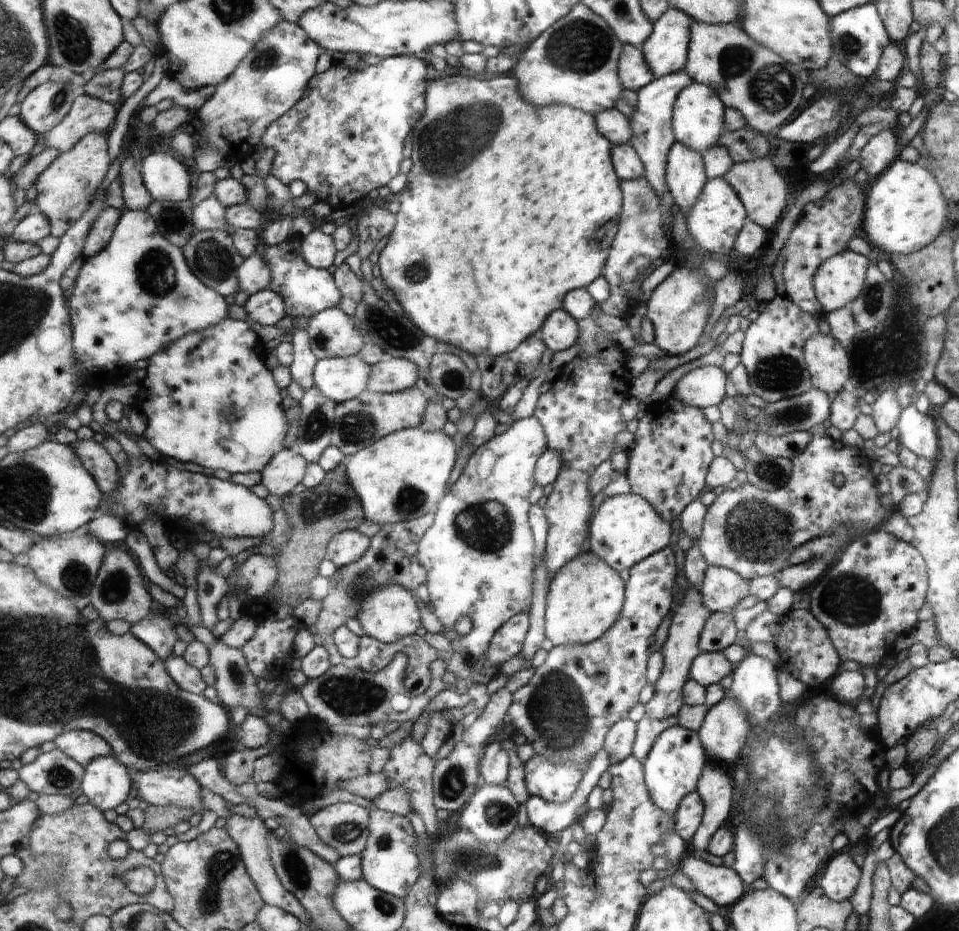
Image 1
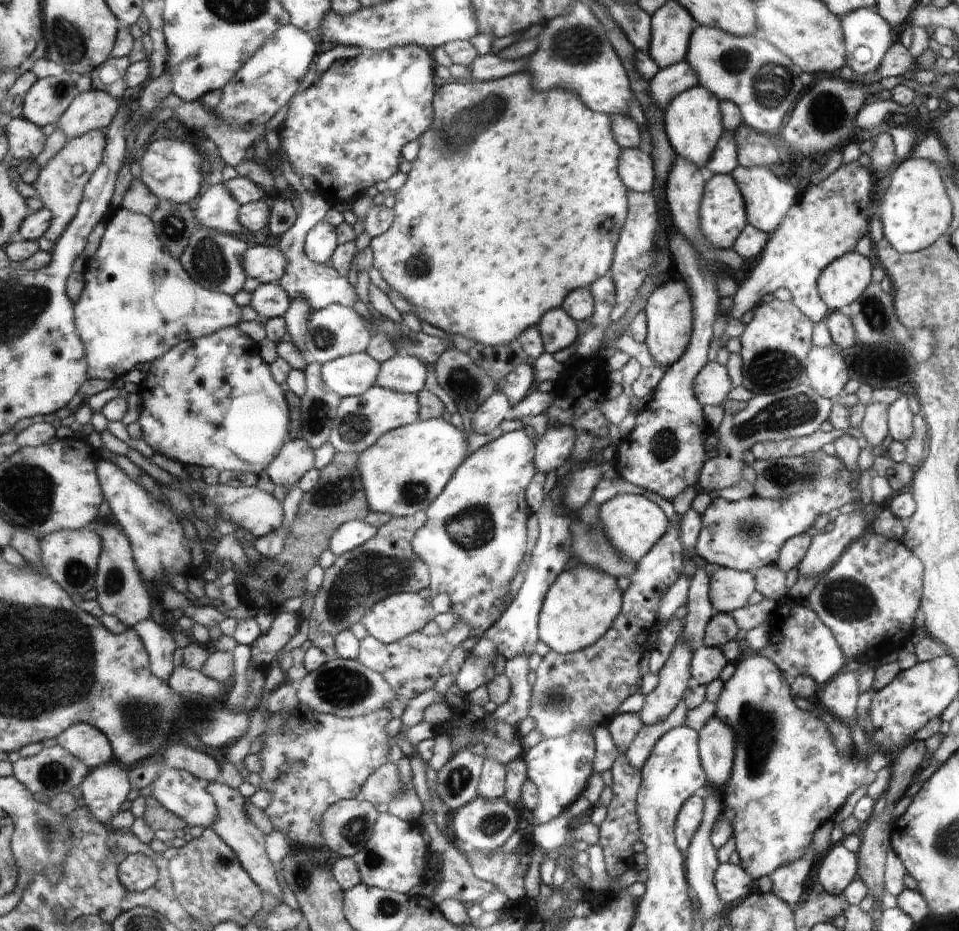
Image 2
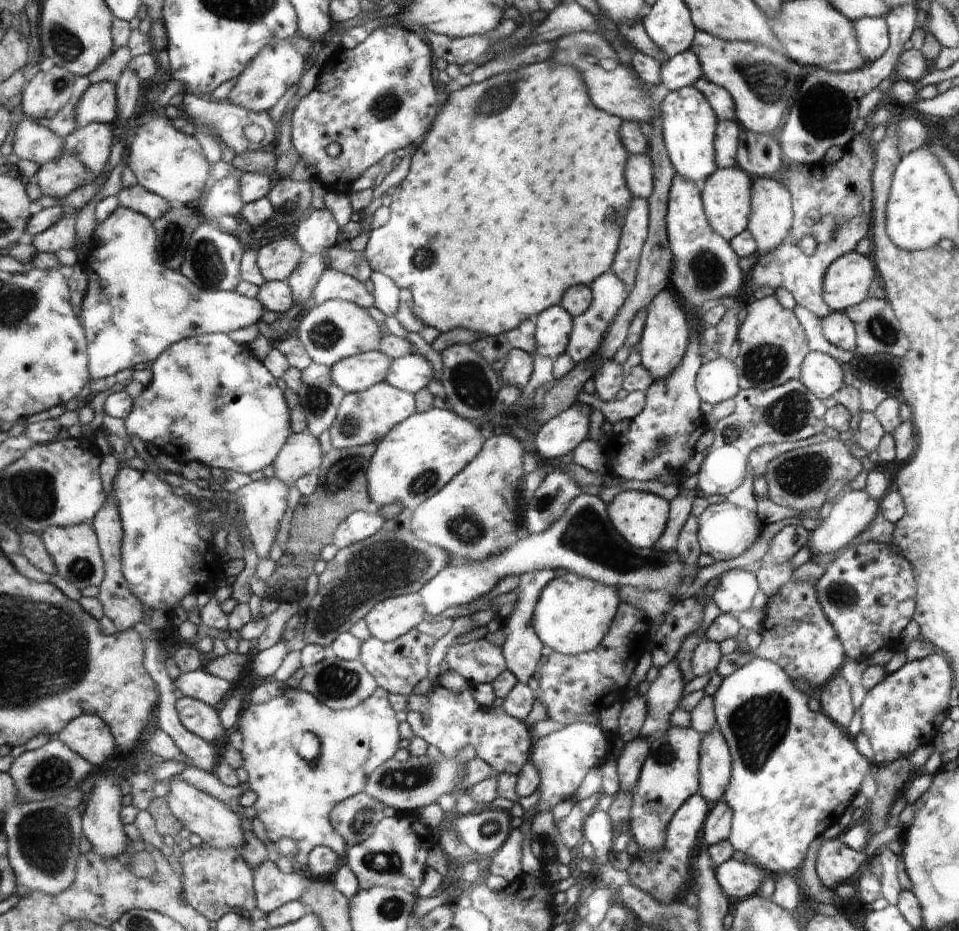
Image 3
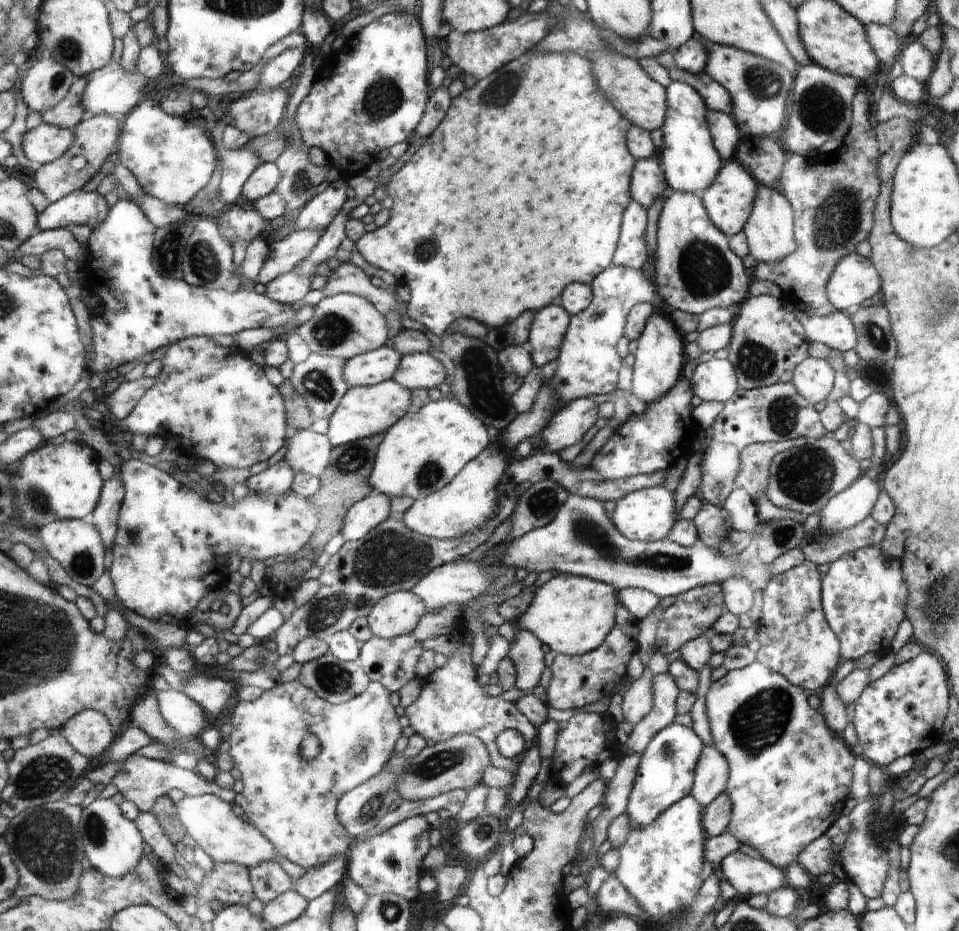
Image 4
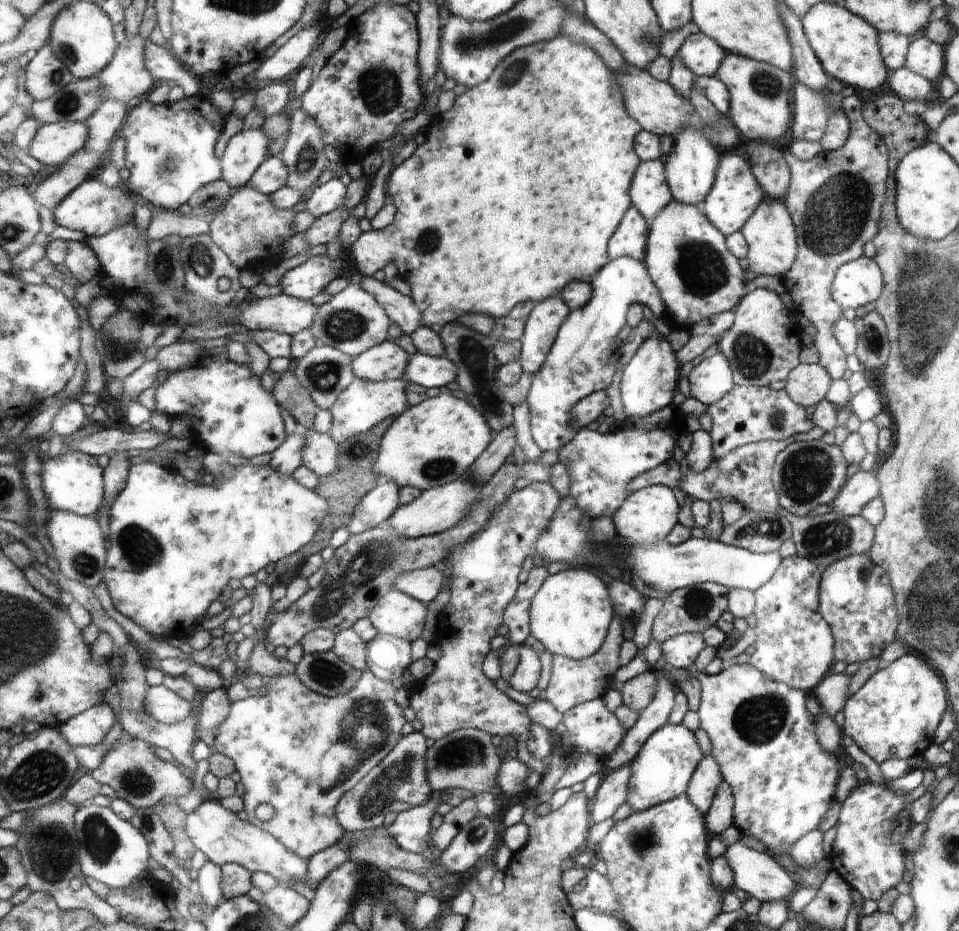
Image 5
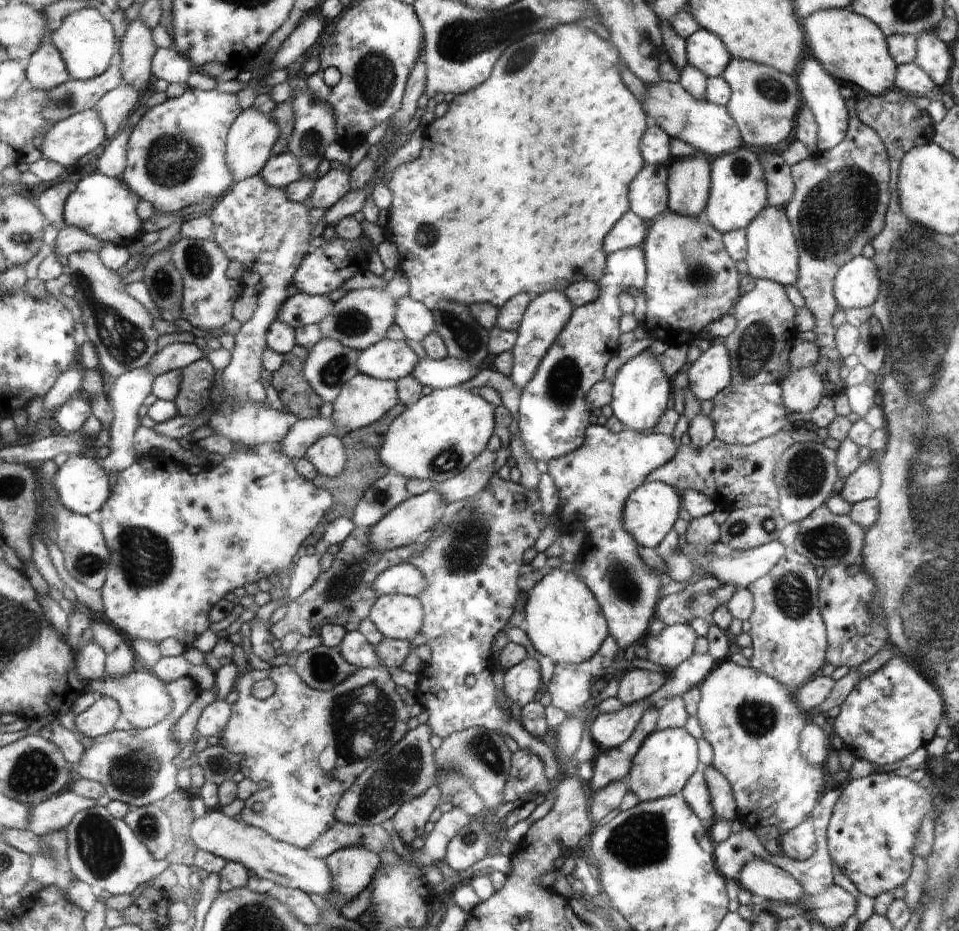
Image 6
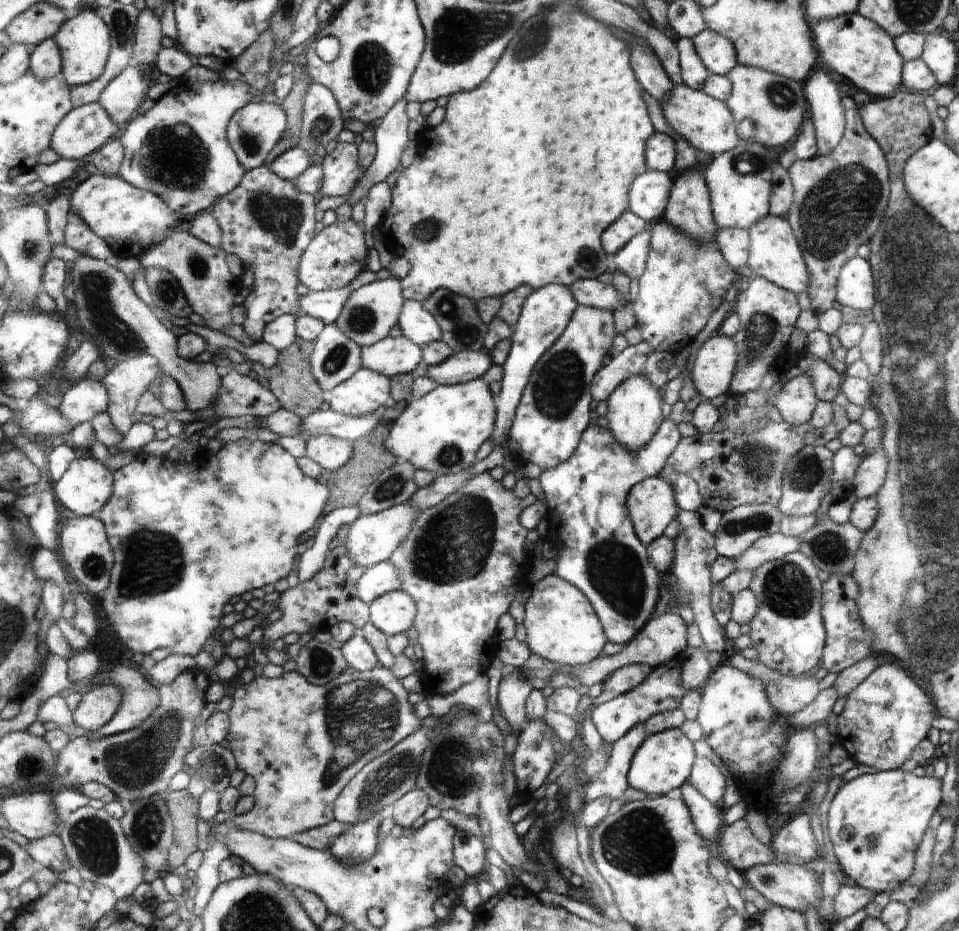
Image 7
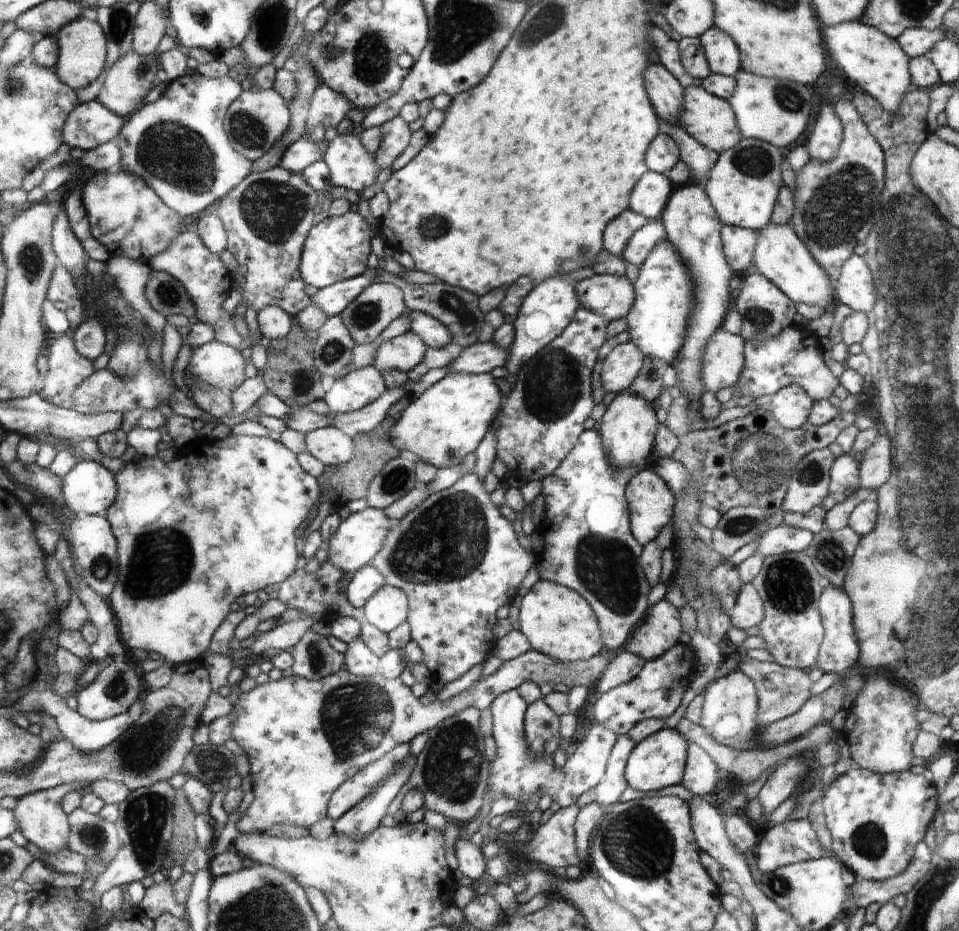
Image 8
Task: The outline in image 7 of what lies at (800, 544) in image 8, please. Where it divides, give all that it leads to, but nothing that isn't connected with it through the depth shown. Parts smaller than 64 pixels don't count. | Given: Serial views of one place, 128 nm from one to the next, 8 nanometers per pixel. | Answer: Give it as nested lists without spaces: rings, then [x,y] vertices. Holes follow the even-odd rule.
[[[780,531],[768,534],[746,549],[740,557],[734,558],[736,570],[750,570],[751,573],[756,573],[766,562],[777,561],[788,553],[798,551],[800,542],[802,540],[797,536],[786,536]]]

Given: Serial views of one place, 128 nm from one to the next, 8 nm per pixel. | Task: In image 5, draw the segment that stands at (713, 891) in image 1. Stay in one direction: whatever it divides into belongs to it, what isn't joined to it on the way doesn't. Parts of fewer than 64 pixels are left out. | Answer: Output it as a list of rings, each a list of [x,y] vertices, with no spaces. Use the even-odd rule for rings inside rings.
[[[736,842],[729,846],[724,853],[724,860],[728,860],[733,870],[734,885],[746,894],[758,898],[760,902],[772,902],[776,900],[789,899],[795,889],[798,888],[797,881],[784,867],[778,865],[773,854],[768,851],[758,852],[742,842]]]

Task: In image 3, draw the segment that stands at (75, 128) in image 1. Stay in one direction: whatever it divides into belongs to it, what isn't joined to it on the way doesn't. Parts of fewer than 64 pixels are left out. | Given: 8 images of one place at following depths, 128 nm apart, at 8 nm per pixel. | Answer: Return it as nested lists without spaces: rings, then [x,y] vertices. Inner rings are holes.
[[[114,82],[93,84],[76,106],[78,126],[90,126],[92,122],[115,124],[120,116],[118,85]]]

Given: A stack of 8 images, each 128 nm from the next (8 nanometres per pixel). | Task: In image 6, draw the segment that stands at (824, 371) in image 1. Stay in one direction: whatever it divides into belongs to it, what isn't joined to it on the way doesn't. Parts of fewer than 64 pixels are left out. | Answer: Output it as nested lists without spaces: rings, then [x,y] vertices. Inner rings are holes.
[[[813,367],[790,371],[779,385],[786,408],[798,414],[808,414],[816,409],[827,392],[825,378]]]

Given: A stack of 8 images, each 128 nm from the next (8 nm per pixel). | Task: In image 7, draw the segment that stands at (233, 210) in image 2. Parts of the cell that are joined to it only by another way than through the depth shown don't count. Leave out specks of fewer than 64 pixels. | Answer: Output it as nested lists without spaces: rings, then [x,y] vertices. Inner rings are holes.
[[[264,100],[262,102],[248,102],[242,110],[238,110],[230,123],[229,139],[232,148],[242,162],[242,166],[245,166],[246,170],[252,170],[264,165],[266,156],[282,138],[286,126],[286,114],[280,108],[279,102],[275,104],[274,102],[264,102]]]

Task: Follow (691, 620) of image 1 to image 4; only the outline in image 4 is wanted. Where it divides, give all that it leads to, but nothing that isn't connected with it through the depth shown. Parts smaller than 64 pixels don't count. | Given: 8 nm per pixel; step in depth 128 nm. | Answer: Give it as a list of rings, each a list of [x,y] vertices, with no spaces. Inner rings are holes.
[[[665,671],[654,676],[652,682],[652,710],[632,727],[626,743],[618,746],[617,755],[641,755],[657,732],[679,720],[677,698],[682,690],[677,685],[677,680],[669,671]]]

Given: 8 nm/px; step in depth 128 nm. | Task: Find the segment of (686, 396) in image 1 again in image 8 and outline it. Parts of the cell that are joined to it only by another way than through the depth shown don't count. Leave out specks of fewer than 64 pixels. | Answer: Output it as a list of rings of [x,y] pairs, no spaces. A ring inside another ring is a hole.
[[[718,329],[702,358],[704,390],[716,393],[727,386],[735,386],[744,372],[744,354],[745,342],[741,335]]]

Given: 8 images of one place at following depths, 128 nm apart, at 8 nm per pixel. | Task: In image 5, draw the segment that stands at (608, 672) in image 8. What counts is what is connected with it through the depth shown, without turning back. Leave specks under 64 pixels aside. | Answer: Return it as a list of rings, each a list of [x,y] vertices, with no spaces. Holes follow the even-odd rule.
[[[649,669],[630,680],[622,686],[621,694],[623,705],[640,712],[653,700],[658,690],[658,673]]]

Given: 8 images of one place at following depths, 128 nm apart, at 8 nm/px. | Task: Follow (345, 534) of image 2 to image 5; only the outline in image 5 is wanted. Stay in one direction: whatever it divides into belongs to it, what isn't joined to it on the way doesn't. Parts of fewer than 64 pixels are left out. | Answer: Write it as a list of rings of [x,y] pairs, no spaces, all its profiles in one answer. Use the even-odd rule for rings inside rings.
[[[378,482],[378,486],[362,498],[358,510],[354,510],[354,522],[350,521],[348,532],[351,535],[360,534],[384,524],[400,508],[398,496],[400,489],[394,482]]]

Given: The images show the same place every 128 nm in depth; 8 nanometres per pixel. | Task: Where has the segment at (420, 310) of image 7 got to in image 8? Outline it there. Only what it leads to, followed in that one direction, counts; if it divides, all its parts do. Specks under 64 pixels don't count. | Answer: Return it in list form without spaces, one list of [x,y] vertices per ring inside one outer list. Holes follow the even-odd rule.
[[[414,311],[411,315],[409,330],[419,335],[428,348],[442,348],[452,343],[452,334],[436,318],[420,311]]]

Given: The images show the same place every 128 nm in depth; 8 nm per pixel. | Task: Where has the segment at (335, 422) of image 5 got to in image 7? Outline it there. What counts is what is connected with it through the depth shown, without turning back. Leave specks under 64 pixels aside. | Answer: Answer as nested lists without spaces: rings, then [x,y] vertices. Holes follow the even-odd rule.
[[[360,367],[348,380],[327,395],[330,409],[344,416],[372,416],[391,403],[392,383],[388,377]]]

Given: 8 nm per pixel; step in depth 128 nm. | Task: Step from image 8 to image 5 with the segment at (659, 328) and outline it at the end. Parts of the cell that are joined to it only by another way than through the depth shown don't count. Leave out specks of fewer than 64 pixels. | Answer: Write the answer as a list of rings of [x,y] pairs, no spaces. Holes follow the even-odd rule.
[[[672,200],[653,218],[649,225],[645,265],[667,307],[663,319],[676,329],[690,329],[698,322],[706,321],[717,314],[734,311],[738,302],[744,300],[742,296],[746,294],[744,270],[740,268],[738,260],[729,250],[725,235],[694,204]]]

